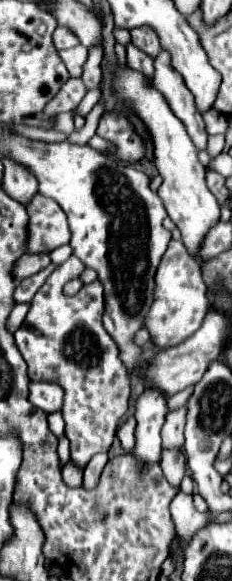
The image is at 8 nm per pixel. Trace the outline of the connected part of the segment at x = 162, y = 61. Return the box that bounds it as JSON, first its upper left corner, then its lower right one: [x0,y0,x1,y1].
[152,51,208,149]

